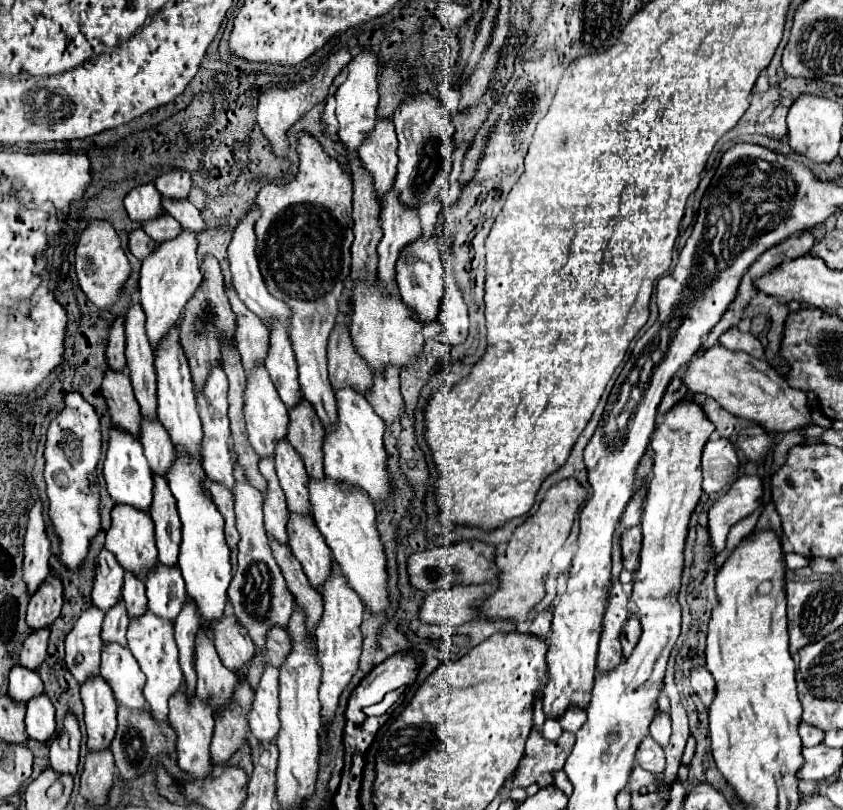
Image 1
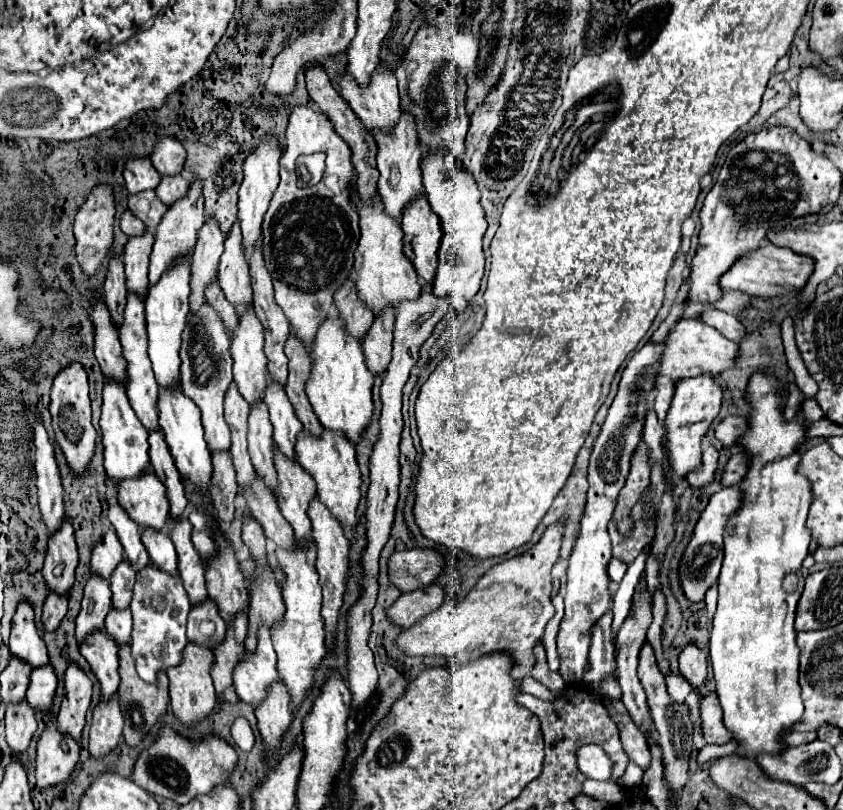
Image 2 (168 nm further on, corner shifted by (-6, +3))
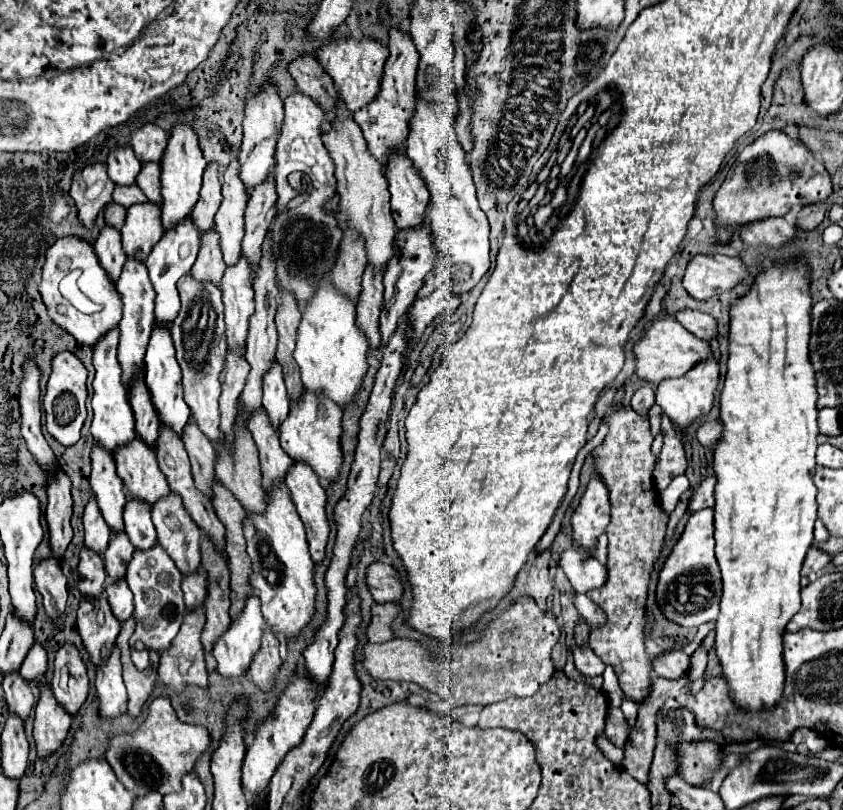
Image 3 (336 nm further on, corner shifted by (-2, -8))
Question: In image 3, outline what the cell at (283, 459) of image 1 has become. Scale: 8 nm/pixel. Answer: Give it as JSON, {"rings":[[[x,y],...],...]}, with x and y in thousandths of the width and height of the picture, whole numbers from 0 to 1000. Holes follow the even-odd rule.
{"rings":[[[327,444],[323,447],[323,454],[311,464],[311,479],[313,479],[311,501],[318,509],[323,526],[330,528],[342,514],[344,494],[342,494],[337,467],[335,467],[335,454]]]}

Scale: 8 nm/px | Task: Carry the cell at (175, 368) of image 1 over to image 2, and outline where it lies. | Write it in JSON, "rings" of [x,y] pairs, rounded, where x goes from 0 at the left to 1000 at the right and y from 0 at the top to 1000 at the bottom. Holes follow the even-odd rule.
{"rings":[[[214,320],[202,335],[192,340],[187,352],[178,354],[173,369],[173,396],[176,396],[176,438],[190,478],[214,475],[214,421],[216,409],[223,401],[223,367],[225,367],[225,322]]]}

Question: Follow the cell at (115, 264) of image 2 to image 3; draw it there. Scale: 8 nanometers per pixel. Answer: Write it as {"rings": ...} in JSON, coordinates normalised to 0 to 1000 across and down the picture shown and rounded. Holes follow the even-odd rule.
{"rings":[[[123,279],[119,284],[119,291],[112,299],[112,306],[114,306],[119,323],[123,326],[123,333],[138,348],[142,343],[145,328],[149,323],[147,306],[145,306],[145,299],[142,299],[142,286],[133,279]]]}

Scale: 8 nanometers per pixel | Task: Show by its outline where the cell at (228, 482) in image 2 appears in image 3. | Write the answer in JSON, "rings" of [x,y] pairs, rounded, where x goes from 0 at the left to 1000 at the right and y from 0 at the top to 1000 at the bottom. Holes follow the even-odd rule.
{"rings":[[[225,516],[223,528],[218,528],[218,551],[228,570],[228,588],[233,602],[237,602],[247,615],[251,612],[251,595],[254,595],[254,570],[256,570],[256,556],[251,546],[233,528],[233,521]]]}

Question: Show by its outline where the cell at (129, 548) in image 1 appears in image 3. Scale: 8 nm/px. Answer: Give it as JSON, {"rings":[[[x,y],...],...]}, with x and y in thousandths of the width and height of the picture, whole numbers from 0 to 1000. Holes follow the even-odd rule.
{"rings":[[[161,538],[157,548],[147,548],[147,553],[138,553],[138,575],[140,588],[147,593],[149,605],[176,622],[183,622],[187,615],[202,607],[197,588],[190,583],[185,570],[185,558]]]}

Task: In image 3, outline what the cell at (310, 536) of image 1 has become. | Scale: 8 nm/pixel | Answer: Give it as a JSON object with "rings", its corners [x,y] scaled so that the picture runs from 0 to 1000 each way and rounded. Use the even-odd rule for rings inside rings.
{"rings":[[[311,504],[299,509],[299,514],[294,519],[294,531],[308,558],[313,600],[320,600],[323,595],[332,595],[332,593],[337,595],[337,590],[346,575],[346,565],[342,565],[342,560],[332,553],[330,536],[323,528],[318,511],[313,511]]]}

